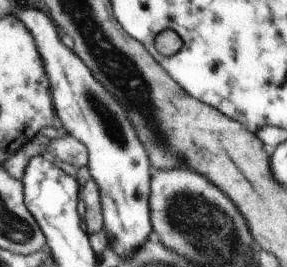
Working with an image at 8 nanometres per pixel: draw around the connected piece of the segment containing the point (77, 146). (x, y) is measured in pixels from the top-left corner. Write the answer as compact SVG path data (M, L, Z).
M68 132L59 139L52 139L47 152L56 160L71 164L76 169L89 166L89 148Z

